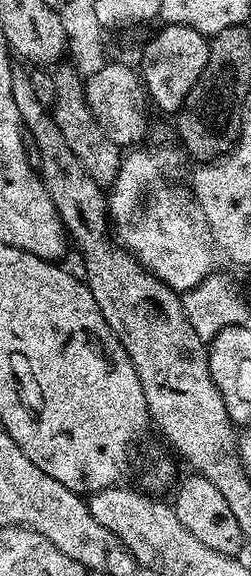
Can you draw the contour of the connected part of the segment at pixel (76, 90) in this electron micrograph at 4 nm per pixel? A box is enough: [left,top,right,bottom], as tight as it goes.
[53,63,124,186]

